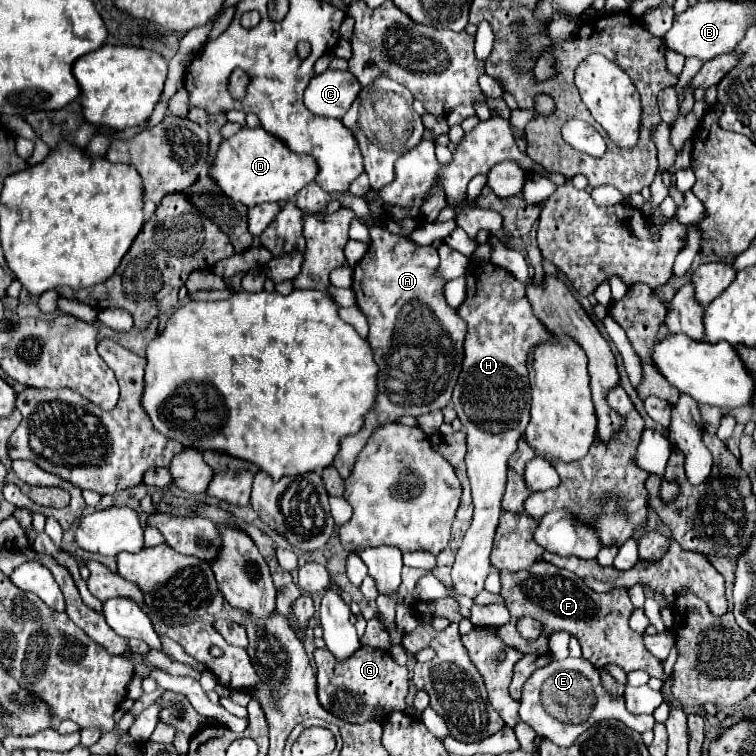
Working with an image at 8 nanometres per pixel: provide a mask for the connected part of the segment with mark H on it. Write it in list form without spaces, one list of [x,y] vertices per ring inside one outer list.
[[[470,259],[466,269],[466,303],[456,313],[466,321],[462,373],[452,393],[452,403],[462,421],[468,441],[466,469],[472,483],[474,519],[464,535],[452,567],[452,583],[456,593],[474,599],[492,569],[490,549],[500,517],[500,501],[506,487],[508,459],[518,447],[518,439],[530,421],[530,383],[526,357],[532,347],[548,341],[550,331],[532,313],[524,285],[484,259]]]

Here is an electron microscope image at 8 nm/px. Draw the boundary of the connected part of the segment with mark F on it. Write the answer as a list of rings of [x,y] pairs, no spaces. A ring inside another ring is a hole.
[[[538,561],[536,567],[530,567],[528,571],[518,571],[518,573],[500,573],[502,579],[502,597],[506,599],[506,607],[510,609],[512,623],[502,625],[498,629],[498,635],[508,647],[518,649],[520,653],[534,653],[542,655],[544,653],[544,637],[554,633],[554,631],[568,631],[570,635],[578,635],[576,639],[582,645],[582,657],[592,661],[594,667],[604,667],[606,663],[614,663],[622,667],[624,671],[646,671],[650,677],[660,680],[664,678],[662,663],[646,651],[642,635],[632,631],[628,627],[628,617],[634,609],[628,591],[622,587],[616,587],[608,593],[596,593],[588,589],[580,577],[566,569],[558,569],[550,563]],[[520,617],[532,617],[544,625],[544,633],[536,641],[526,641],[518,629],[516,621]]]

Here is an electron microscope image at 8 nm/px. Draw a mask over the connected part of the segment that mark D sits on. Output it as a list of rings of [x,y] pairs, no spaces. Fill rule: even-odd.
[[[242,127],[236,135],[222,139],[216,157],[208,167],[208,175],[232,201],[254,207],[260,203],[286,201],[296,195],[302,187],[316,179],[316,161],[308,155],[290,151],[262,127]]]

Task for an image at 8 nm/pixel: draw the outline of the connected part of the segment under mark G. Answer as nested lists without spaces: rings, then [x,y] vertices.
[[[360,647],[352,657],[336,661],[328,649],[316,649],[314,661],[318,667],[318,699],[332,715],[348,723],[366,723],[368,719],[374,719],[378,709],[386,713],[406,709],[408,669],[398,665],[388,651],[376,647]]]

